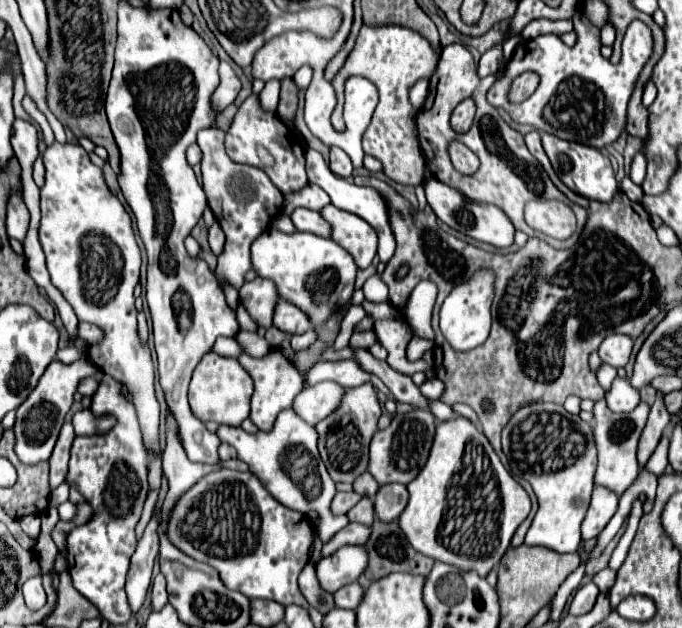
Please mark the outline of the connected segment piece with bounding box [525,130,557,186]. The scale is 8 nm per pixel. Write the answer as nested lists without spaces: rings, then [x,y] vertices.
[[[529,132],[527,136],[525,136],[525,144],[527,144],[527,148],[529,148],[529,152],[539,160],[539,164],[545,168],[545,172],[549,174],[549,178],[555,178],[555,186],[557,186],[557,176],[553,174],[553,168],[551,168],[551,164],[549,164],[549,158],[547,158],[547,154],[545,154],[545,150],[543,150],[543,146],[541,146],[541,136],[539,136],[539,132]]]

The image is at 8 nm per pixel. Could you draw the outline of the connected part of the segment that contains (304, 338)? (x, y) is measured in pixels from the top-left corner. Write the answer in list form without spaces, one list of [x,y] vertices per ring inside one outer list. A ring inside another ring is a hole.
[[[311,328],[307,330],[305,334],[299,334],[299,336],[291,336],[291,348],[295,352],[301,352],[301,350],[309,350],[313,344],[317,342],[317,332]]]

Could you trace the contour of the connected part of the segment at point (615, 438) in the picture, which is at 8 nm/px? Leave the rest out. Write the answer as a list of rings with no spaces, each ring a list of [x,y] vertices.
[[[605,400],[595,402],[593,408],[593,436],[595,436],[595,446],[597,446],[597,470],[595,470],[595,484],[605,486],[613,490],[617,496],[623,496],[623,492],[635,482],[639,474],[639,464],[637,464],[637,442],[643,432],[643,426],[649,416],[649,406],[641,402],[633,412],[627,414],[615,414],[607,408]]]

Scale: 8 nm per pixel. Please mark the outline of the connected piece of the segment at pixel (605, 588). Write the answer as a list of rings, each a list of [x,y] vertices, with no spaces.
[[[605,568],[605,570],[601,570],[599,574],[595,574],[593,582],[597,584],[599,592],[607,594],[607,592],[609,592],[609,588],[613,586],[613,582],[615,582],[615,572],[613,572],[613,570],[609,570],[609,568]]]

